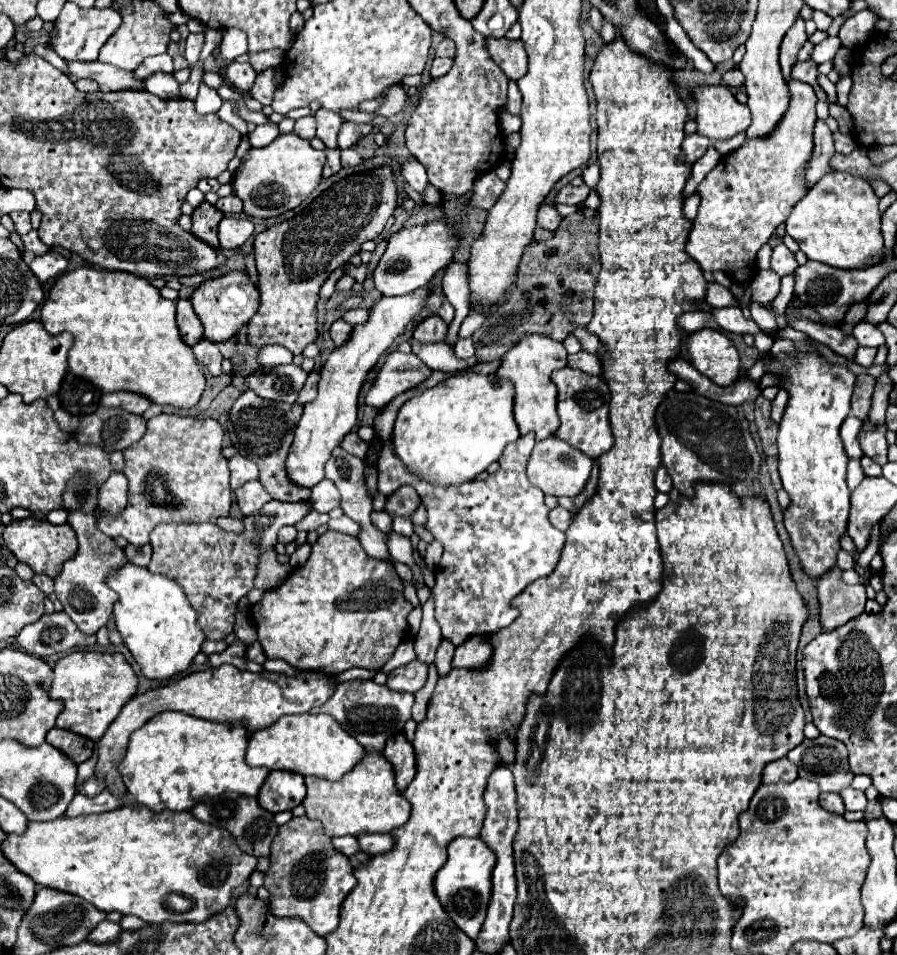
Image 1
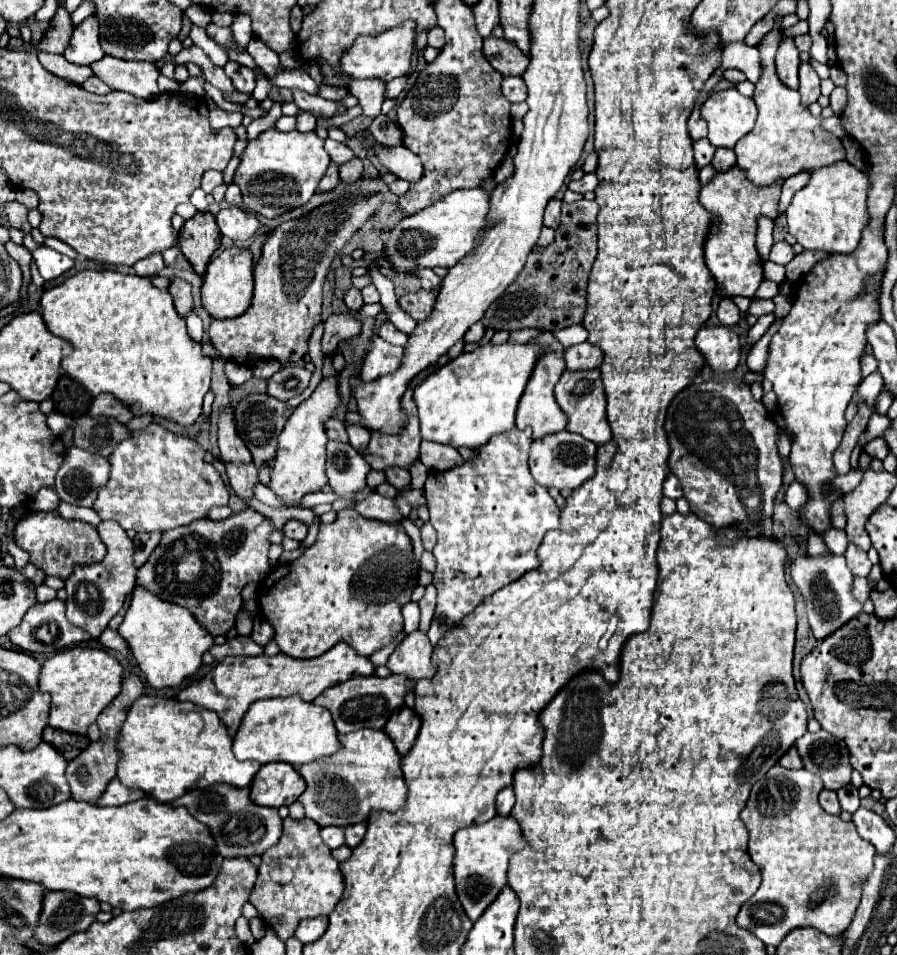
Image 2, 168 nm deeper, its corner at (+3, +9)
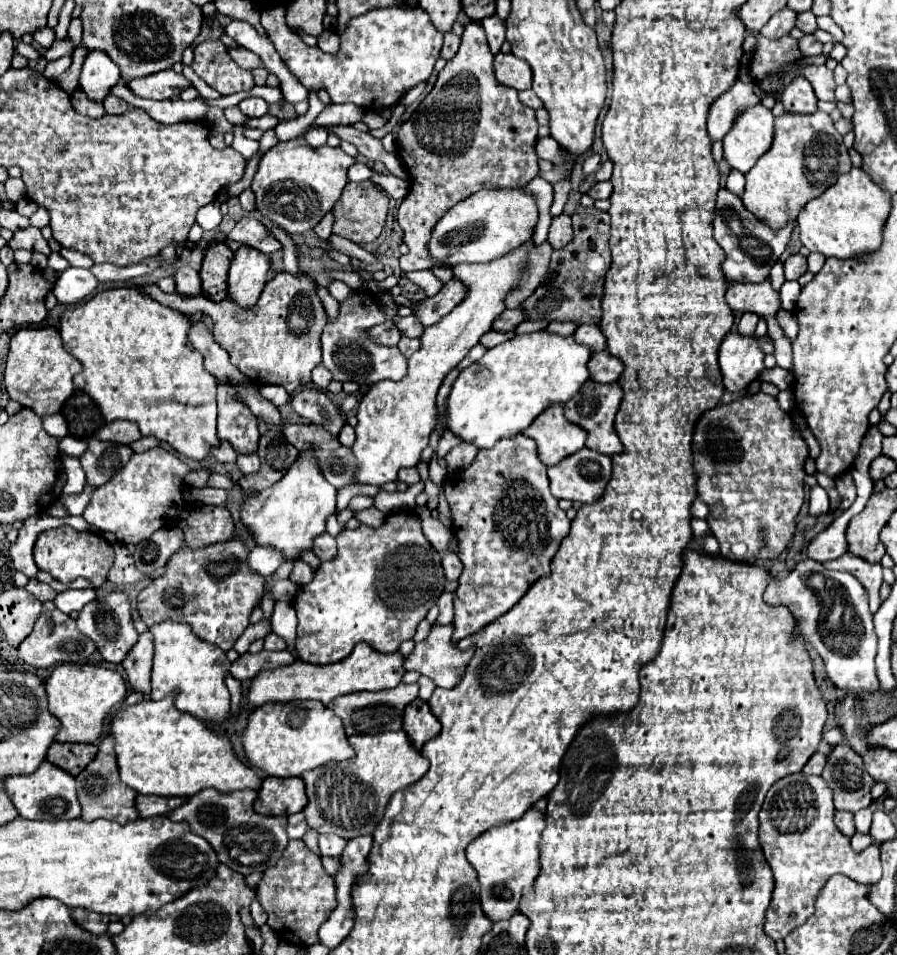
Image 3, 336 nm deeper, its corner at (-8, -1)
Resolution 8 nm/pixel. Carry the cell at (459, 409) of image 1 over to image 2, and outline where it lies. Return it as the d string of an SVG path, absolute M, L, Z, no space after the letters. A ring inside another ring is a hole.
M516 343L484 345L470 353L462 353L460 357L452 359L448 365L440 367L422 385L418 385L412 395L418 409L422 439L452 445L454 449L468 447L476 451L480 449L480 445L486 445L492 435L510 431L514 427L514 413L516 413L518 399L526 387L526 381L532 373L538 353L540 349L536 349L534 345L516 345Z

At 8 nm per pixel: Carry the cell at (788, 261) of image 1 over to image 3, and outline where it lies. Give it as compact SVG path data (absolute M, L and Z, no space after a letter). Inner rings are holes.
M791 255L785 263L783 263L783 267L785 267L785 279L799 279L805 271L807 271L807 259L803 257L803 255Z

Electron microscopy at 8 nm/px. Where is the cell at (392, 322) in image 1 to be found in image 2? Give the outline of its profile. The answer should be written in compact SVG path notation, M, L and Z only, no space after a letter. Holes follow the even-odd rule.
M338 373L324 377L322 383L316 387L316 391L302 401L290 419L284 425L284 431L278 437L278 451L276 451L276 463L270 473L270 489L284 499L286 503L298 503L300 497L308 491L320 491L328 479L324 475L324 463L326 463L326 421L334 417L338 407L342 405L342 397L338 391Z

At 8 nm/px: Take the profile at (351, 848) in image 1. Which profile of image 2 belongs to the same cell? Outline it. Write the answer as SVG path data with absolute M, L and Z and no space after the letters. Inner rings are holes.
M322 827L322 839L330 849L336 849L340 845L344 845L346 837L344 837L344 829L336 829L336 827Z

